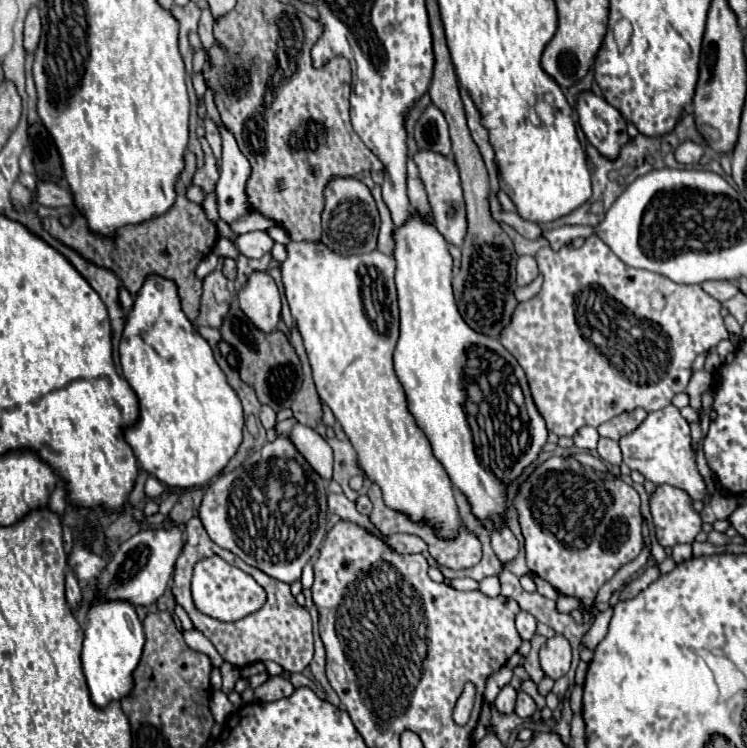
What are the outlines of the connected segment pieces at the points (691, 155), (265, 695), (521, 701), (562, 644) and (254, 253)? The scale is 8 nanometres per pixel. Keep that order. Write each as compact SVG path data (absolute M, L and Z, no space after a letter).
M693 141L681 143L677 147L677 151L675 151L675 159L679 163L683 163L683 165L695 165L695 163L699 163L701 155L703 155L703 147L697 145L697 143L693 143Z
M269 675L269 679L255 687L255 699L257 701L277 701L281 697L287 697L293 693L293 685L291 681L287 681L281 675Z
M519 691L519 693L517 693L517 707L515 707L515 713L517 713L521 719L527 719L527 717L531 717L535 711L537 711L535 701L533 701L525 691Z
M555 635L545 641L545 645L539 651L541 669L551 679L559 679L569 671L571 665L571 645L565 637Z
M251 231L237 237L237 249L245 257L261 259L273 247L273 239L265 231Z

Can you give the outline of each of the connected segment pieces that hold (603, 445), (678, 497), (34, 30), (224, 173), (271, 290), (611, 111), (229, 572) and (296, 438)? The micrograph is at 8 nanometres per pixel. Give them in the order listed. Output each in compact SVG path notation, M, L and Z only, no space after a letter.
M600 437L597 450L600 450L601 459L605 459L605 461L609 461L609 463L613 463L613 465L618 465L622 462L622 453L621 449L619 449L618 442L613 441L609 438Z
M657 485L649 495L649 509L653 531L661 547L677 543L693 543L701 531L701 517L693 508L693 500L681 489L671 485Z
M33 7L25 19L25 43L23 45L25 45L27 53L35 53L39 35L41 35L41 19L37 13L37 7Z
M221 127L223 137L223 159L221 159L221 175L217 181L217 203L219 215L223 221L231 223L241 215L249 213L249 201L245 195L245 183L251 175L251 165L247 157L239 151L235 137Z
M255 271L237 297L241 311L253 321L257 329L263 333L277 331L281 317L281 297L271 275L265 271Z
M593 91L579 93L575 111L589 143L605 157L615 159L621 145L629 141L627 123L621 113Z
M217 555L199 563L199 569L195 569L195 575L193 575L191 591L193 591L193 601L197 609L219 621L237 621L257 611L265 603L263 587L257 585L257 581L251 575L237 569L235 565L229 565Z
M295 425L289 431L289 439L295 443L297 451L303 453L303 457L309 461L309 465L327 481L331 481L333 475L333 451L329 443L311 427Z

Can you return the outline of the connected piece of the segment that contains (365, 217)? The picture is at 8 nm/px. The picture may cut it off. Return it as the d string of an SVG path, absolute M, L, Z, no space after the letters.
M333 177L325 187L325 209L323 209L323 235L321 241L341 255L369 253L377 247L379 213L369 187L357 177Z

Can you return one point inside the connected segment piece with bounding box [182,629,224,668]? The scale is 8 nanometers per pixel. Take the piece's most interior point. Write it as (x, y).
(193, 638)

